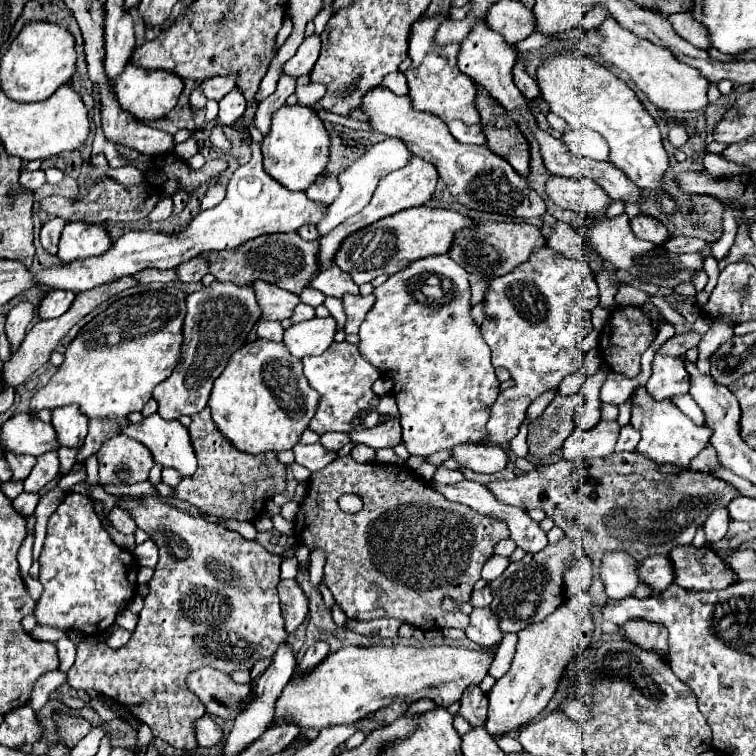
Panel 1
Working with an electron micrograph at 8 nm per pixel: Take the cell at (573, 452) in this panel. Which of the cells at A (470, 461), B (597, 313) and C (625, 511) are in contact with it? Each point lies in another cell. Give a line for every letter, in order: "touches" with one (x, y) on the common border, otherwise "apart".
A: apart
B: apart
C: touches (588, 458)

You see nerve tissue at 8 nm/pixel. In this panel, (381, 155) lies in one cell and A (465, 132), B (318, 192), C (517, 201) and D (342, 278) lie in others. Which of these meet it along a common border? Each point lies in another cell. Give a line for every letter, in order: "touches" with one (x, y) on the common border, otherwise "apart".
A: apart
B: touches (339, 191)
C: touches (403, 141)
D: apart

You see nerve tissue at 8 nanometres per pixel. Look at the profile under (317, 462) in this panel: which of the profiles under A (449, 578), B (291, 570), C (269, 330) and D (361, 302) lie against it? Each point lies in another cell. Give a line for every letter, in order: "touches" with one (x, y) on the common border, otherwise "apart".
A: touches (325, 466)
B: apart
C: apart
D: apart

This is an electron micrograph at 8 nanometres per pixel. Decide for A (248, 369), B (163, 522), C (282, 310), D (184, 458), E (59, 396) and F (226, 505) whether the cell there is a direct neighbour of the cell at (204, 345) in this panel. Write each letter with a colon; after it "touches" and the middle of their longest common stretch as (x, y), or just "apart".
A: touches (221, 373)
B: apart
C: touches (256, 300)
D: touches (165, 418)
E: touches (179, 348)
F: touches (199, 412)

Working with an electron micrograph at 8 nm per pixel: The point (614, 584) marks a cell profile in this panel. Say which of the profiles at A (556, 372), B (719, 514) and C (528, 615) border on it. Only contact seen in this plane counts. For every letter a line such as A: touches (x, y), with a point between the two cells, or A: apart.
A: apart
B: apart
C: apart

